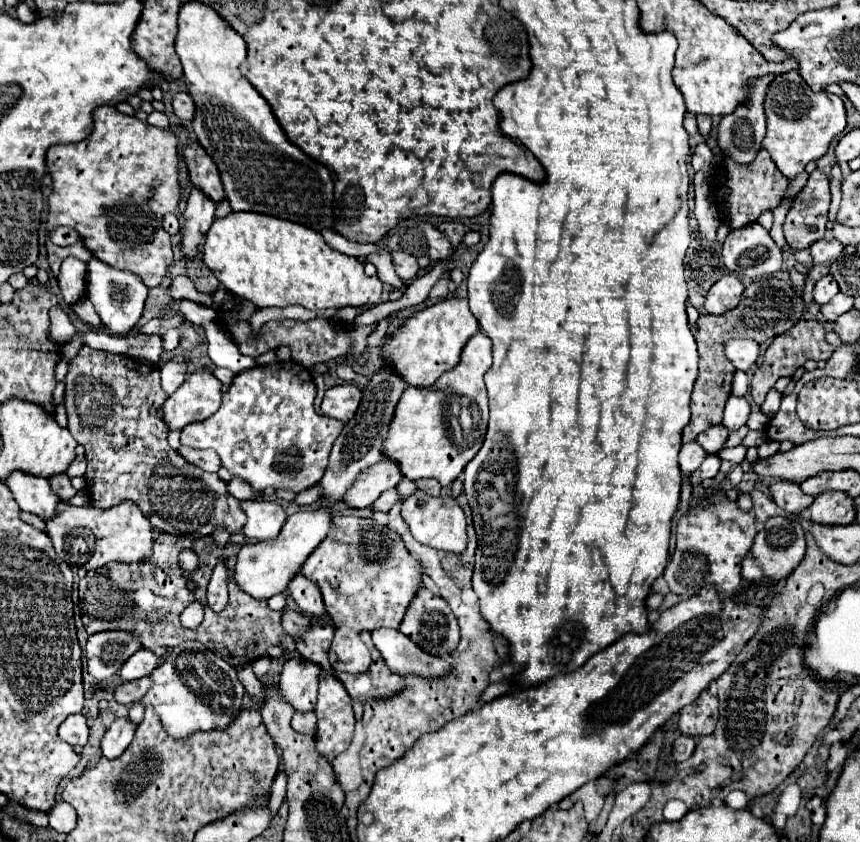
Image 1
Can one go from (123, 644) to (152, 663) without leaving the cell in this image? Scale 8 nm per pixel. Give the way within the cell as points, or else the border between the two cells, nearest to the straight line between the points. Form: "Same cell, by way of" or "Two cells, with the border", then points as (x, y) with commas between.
Two cells, with the border (118, 677), (122, 665), (126, 663), (126, 661), (132, 655), (134, 655), (136, 651), (139, 651), (141, 648)

